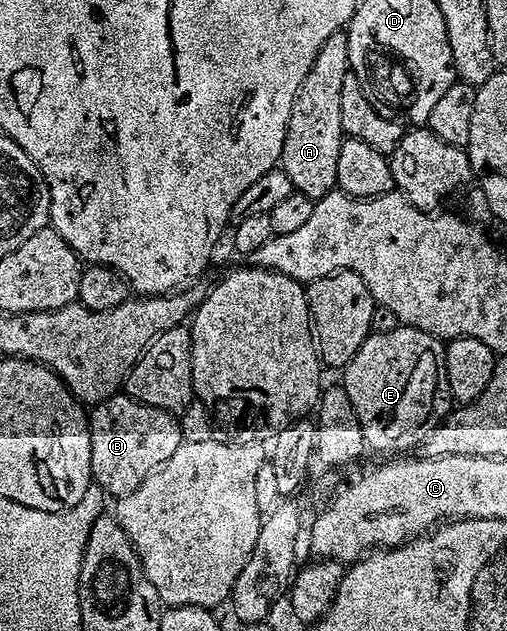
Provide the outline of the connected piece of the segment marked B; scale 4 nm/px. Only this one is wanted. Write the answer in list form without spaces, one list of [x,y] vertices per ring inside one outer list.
[[[123,392],[95,403],[87,415],[90,464],[95,485],[108,496],[134,492],[174,452],[182,441],[180,423],[169,411],[136,402]]]

